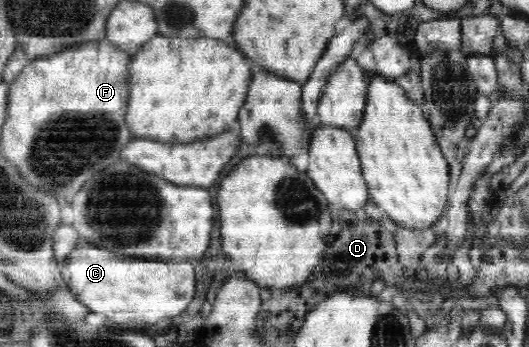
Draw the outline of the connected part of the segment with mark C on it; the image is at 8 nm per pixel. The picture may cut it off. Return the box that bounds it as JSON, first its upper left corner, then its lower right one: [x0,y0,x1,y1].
[61,245,195,327]

